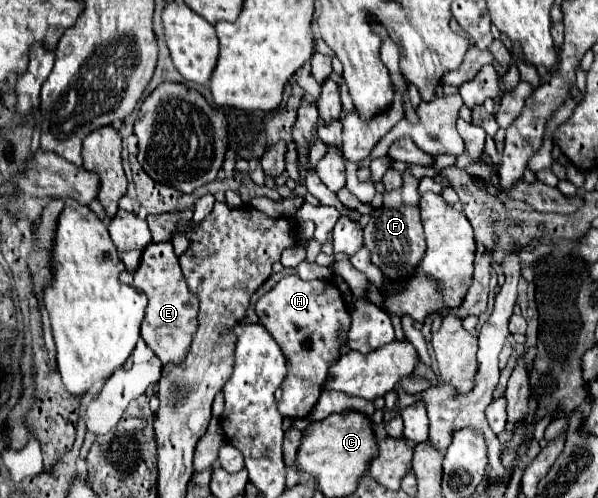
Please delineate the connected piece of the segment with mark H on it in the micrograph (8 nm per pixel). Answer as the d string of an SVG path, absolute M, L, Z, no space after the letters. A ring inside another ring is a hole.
M288 275L282 277L276 287L256 303L256 313L290 363L280 385L282 399L278 403L278 411L284 417L302 419L314 409L324 387L326 371L330 363L340 357L338 347L344 345L344 335L350 327L350 315L340 291L332 285L332 281L302 281L298 275Z

